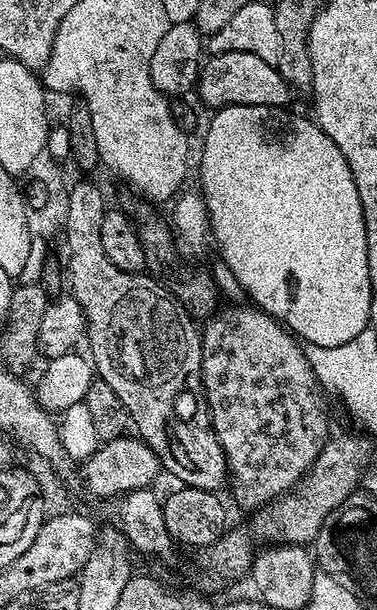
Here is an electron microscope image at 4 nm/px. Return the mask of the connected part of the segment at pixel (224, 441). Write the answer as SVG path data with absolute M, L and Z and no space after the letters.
M252 303L244 304L222 308L204 322L201 329L201 385L209 404L213 430L225 452L229 468L228 488L233 488L233 497L243 508L256 511L301 482L319 451L323 451L331 430L329 413L321 398L322 390L302 342L270 313L264 313Z

